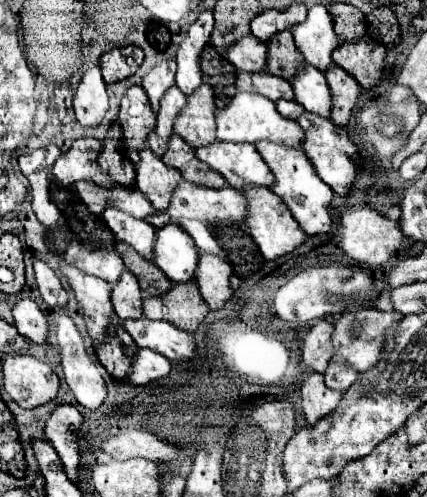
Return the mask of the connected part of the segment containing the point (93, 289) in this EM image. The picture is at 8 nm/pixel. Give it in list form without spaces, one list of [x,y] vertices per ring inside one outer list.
[[[64,260],[60,262],[60,270],[76,294],[76,300],[82,308],[90,338],[104,340],[106,326],[114,318],[114,310],[112,310],[112,302],[110,302],[112,284],[108,284],[96,276],[88,276]]]

